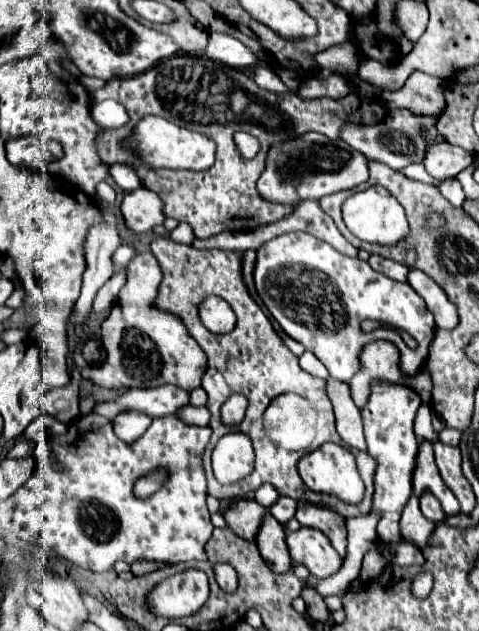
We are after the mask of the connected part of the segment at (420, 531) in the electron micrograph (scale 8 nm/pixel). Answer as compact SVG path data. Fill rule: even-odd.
M412 494L410 500L408 500L408 504L404 506L402 520L400 520L400 530L402 530L404 540L410 542L410 544L414 544L414 546L418 546L418 548L422 548L428 542L434 526L436 526L434 522L426 520L422 516L419 498Z

